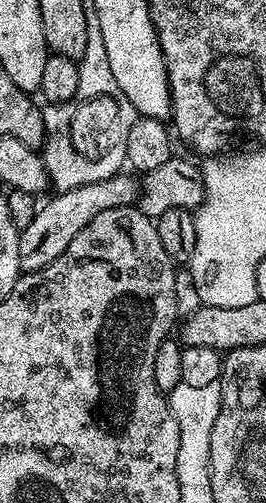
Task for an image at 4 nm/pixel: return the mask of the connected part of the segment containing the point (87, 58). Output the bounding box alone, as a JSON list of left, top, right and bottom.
[41,27,137,192]

